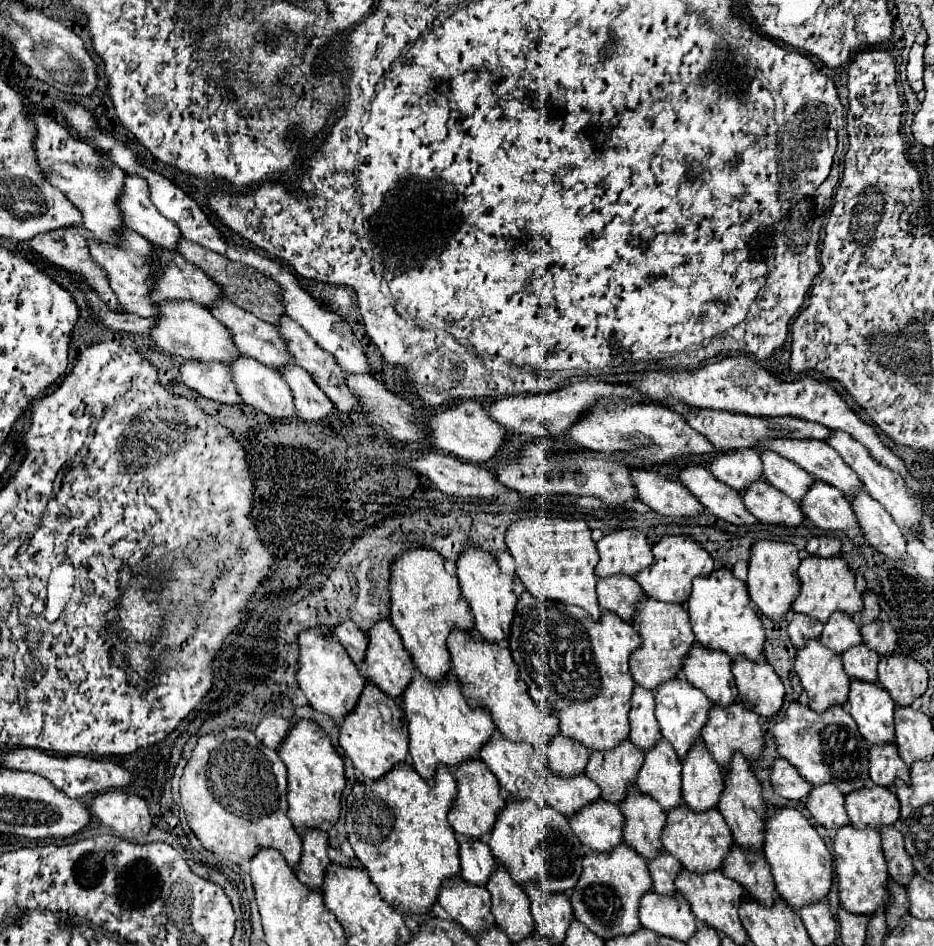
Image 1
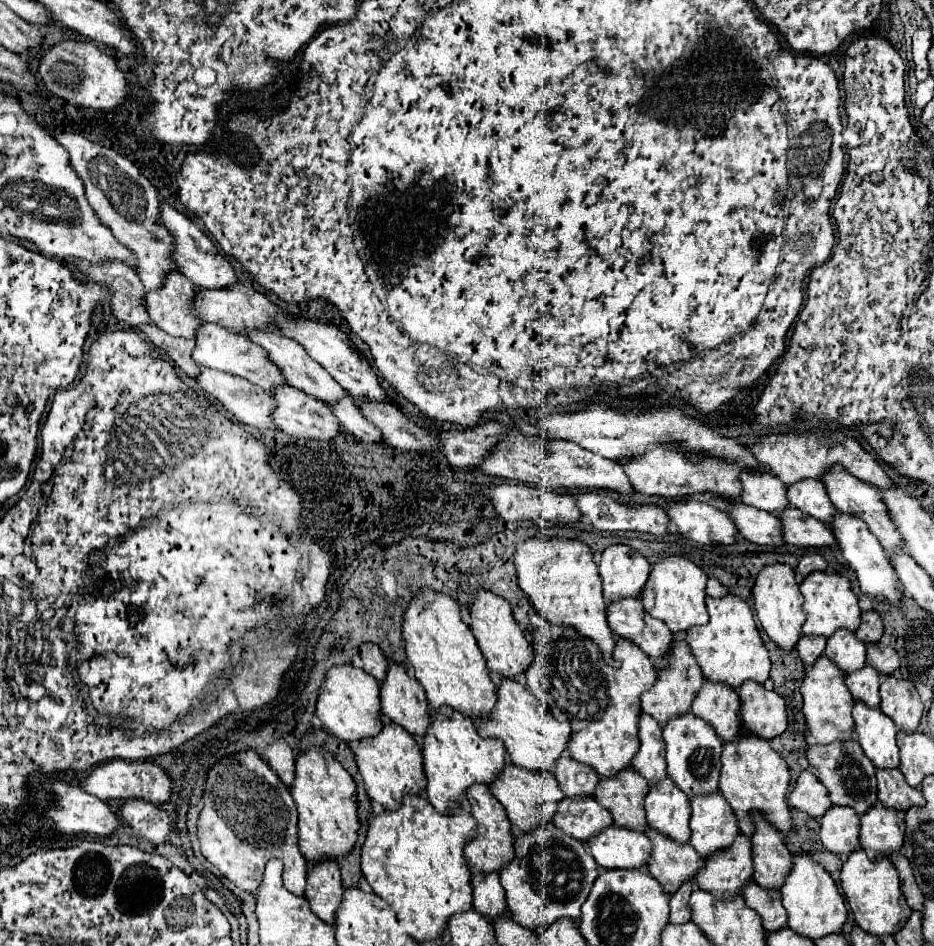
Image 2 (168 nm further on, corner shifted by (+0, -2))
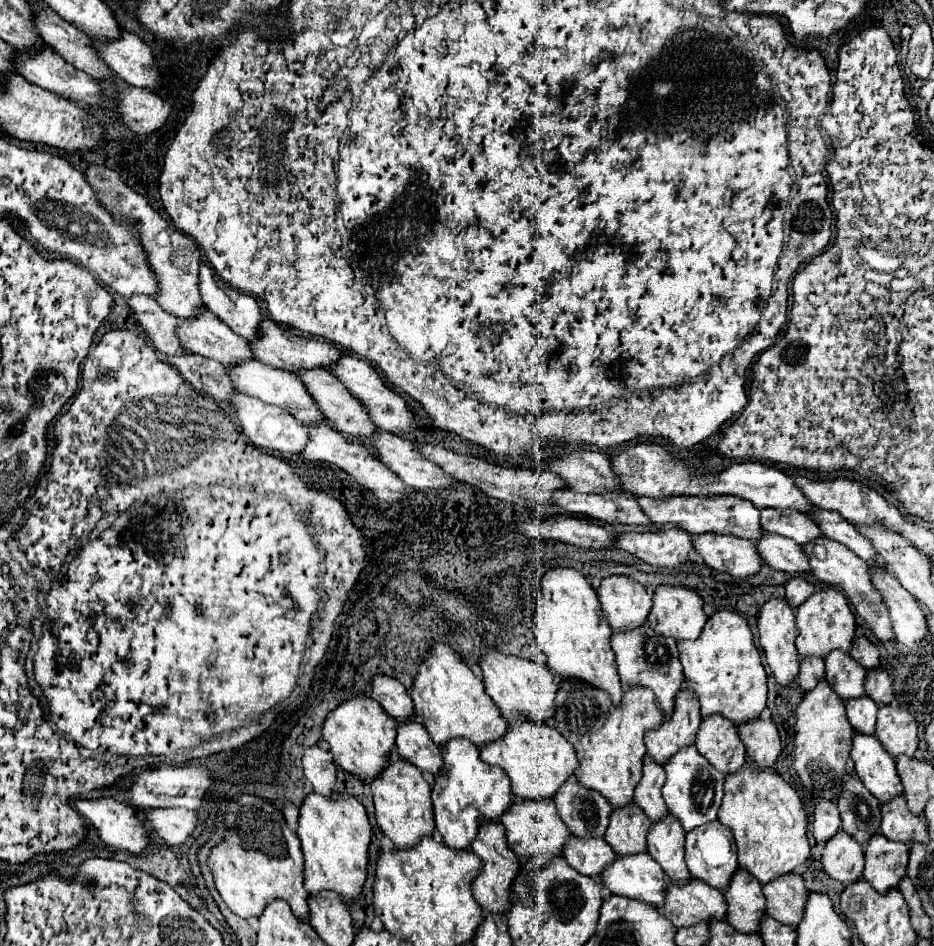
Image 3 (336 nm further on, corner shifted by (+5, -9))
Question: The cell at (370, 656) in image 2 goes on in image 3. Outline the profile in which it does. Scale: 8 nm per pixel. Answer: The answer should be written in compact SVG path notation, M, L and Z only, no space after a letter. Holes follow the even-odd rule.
M378 674L376 678L372 678L372 698L396 722L406 722L414 716L414 704L410 694L398 680L390 676Z

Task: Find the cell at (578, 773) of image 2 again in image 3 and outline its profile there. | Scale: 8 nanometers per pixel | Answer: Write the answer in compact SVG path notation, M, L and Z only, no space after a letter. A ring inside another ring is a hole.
M572 776L558 790L554 804L560 812L560 818L570 828L572 836L578 836L578 838L604 836L612 814L612 806L608 806L608 802L600 792L586 790Z

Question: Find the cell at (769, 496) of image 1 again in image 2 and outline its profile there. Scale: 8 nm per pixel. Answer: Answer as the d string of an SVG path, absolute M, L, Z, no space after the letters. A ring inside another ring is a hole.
M789 507L789 511L785 511L785 515L781 515L779 519L785 543L793 543L799 547L819 547L819 549L835 545L835 537L825 523L813 519L811 515L801 513L795 507Z

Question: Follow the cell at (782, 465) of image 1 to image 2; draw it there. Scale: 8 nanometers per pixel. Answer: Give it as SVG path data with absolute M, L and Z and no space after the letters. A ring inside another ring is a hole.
M801 479L801 483L793 483L787 487L789 503L801 509L805 515L811 515L823 523L831 523L835 507L827 497L827 491L817 479Z

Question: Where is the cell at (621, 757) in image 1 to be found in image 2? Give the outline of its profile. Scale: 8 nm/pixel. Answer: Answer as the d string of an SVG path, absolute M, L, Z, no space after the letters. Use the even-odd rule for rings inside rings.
M633 767L617 773L613 779L599 779L595 799L613 815L613 821L635 831L647 827L643 797L649 791L649 783Z

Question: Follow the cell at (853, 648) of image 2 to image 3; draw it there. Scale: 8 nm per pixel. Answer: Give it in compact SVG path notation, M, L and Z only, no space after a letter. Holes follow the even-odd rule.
M832 650L824 658L824 662L826 662L826 680L842 700L864 696L866 670L860 668L858 662L854 662L842 650Z

